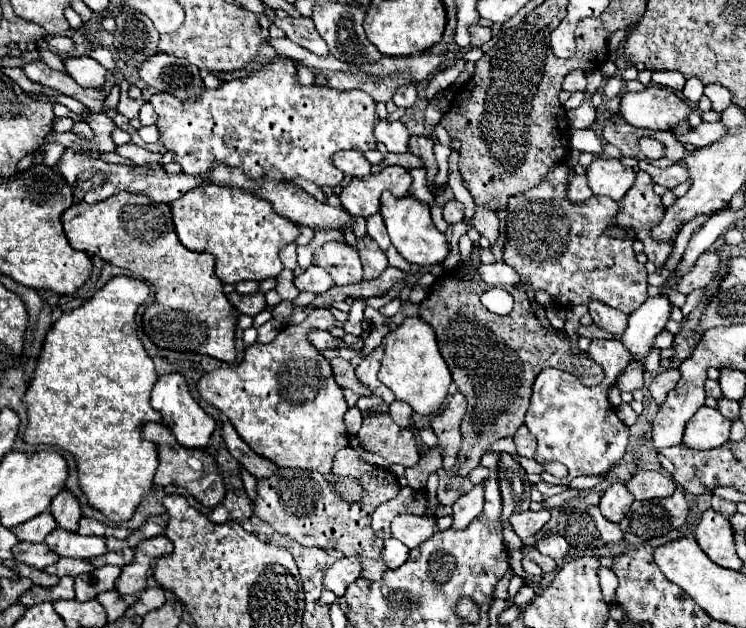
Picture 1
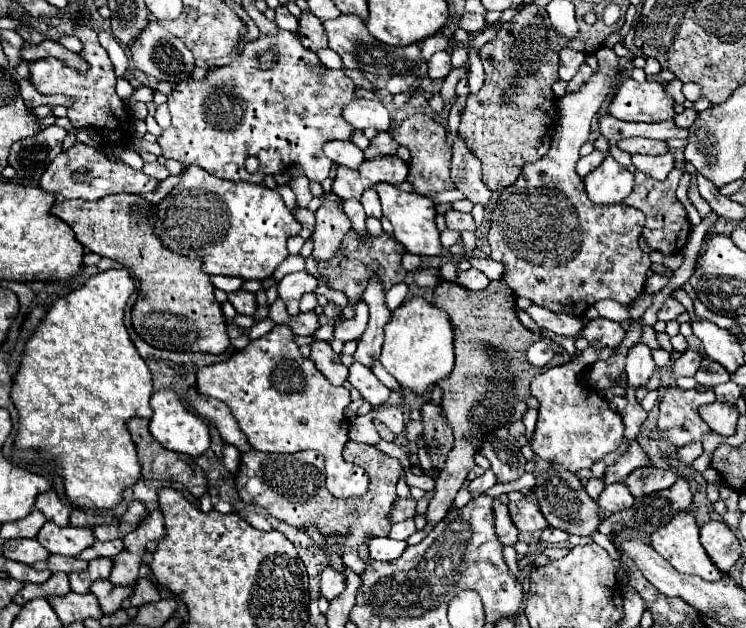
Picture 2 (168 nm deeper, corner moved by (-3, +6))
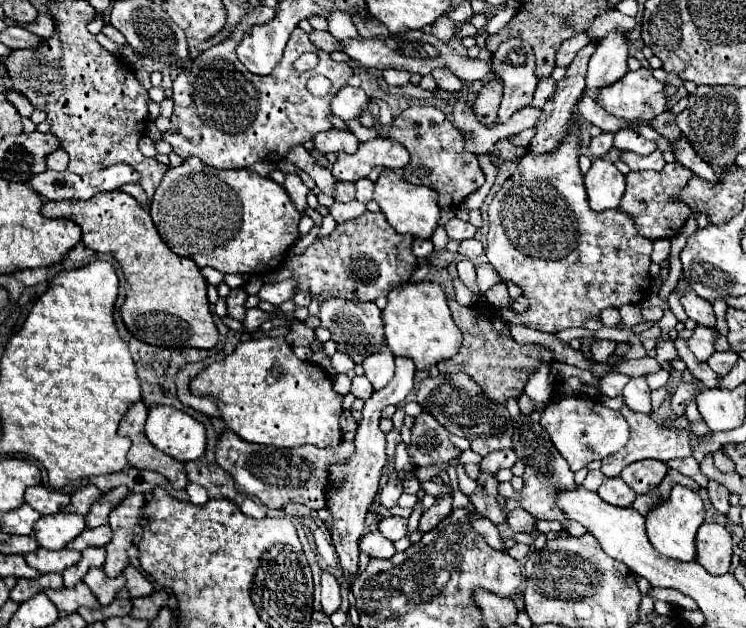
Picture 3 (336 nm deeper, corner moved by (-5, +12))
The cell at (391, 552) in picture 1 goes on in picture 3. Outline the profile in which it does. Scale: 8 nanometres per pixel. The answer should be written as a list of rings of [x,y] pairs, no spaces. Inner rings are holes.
[[[375,530],[361,538],[359,552],[367,554],[369,558],[389,558],[395,554],[395,546],[391,540],[385,540],[385,536],[381,536],[379,530]]]

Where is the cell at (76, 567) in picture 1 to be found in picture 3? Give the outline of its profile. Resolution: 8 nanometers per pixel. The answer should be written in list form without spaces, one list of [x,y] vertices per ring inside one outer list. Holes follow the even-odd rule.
[[[37,548],[37,552],[27,554],[25,560],[27,560],[29,566],[39,570],[41,574],[47,574],[47,572],[63,572],[71,564],[77,564],[79,556],[81,556],[79,552],[69,550],[69,548],[63,548],[63,550]]]

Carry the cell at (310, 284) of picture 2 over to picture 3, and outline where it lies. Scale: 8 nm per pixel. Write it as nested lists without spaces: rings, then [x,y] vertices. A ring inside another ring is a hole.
[[[283,280],[283,282],[277,282],[277,284],[263,284],[261,290],[257,292],[259,300],[267,300],[275,306],[279,306],[281,302],[293,298],[293,294],[295,294],[293,280]]]

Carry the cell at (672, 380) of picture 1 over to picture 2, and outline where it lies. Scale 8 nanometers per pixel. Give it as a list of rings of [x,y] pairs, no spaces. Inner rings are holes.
[[[687,348],[683,354],[679,354],[675,360],[673,360],[673,366],[671,366],[671,374],[673,378],[679,378],[679,376],[693,376],[695,374],[695,368],[699,368],[699,362],[701,362],[701,354],[693,348]]]

